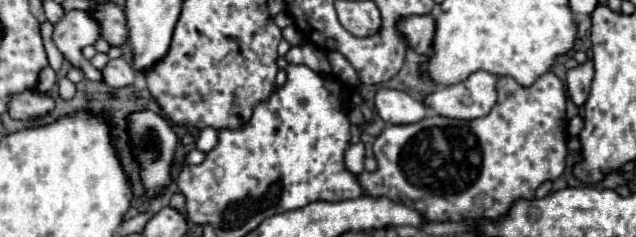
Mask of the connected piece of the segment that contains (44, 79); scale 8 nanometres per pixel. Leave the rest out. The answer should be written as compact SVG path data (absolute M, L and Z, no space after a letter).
M43 68L41 74L39 74L39 86L37 86L37 88L39 88L41 92L49 92L51 86L55 84L55 80L57 80L57 78L55 78L55 72L53 72L51 68Z

